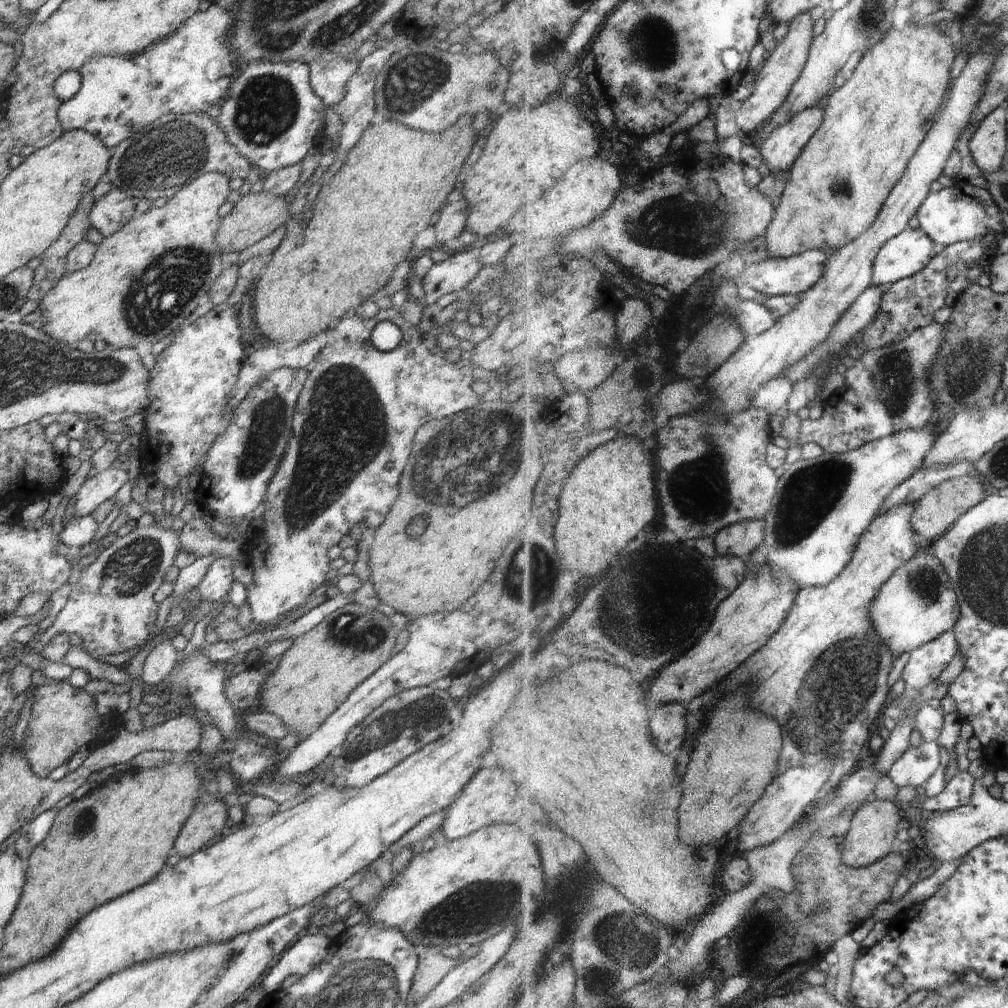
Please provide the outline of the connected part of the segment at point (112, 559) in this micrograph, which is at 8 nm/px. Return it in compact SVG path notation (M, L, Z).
M152 523L148 527L136 527L132 532L120 534L102 553L81 572L80 580L73 586L64 608L58 613L55 621L44 634L30 639L26 649L32 653L41 654L42 648L52 640L56 634L80 634L83 639L82 646L87 649L90 656L98 659L100 656L120 654L134 649L142 648L152 636L158 632L156 617L159 604L153 596L160 584L164 583L166 570L174 564L176 552L181 548L180 537L169 525L156 526Z

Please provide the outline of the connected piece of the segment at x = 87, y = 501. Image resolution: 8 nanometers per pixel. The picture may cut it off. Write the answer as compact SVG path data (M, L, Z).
M117 465L100 468L100 472L86 480L72 498L74 514L71 520L91 515L104 500L113 498L128 480L128 472L118 469Z

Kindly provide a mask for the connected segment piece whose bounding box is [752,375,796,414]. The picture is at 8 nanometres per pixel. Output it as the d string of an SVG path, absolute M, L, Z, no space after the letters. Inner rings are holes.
M788 376L770 380L766 388L760 390L760 400L752 398L752 406L765 409L766 412L773 414L778 410L787 407L787 404L794 394L796 382Z

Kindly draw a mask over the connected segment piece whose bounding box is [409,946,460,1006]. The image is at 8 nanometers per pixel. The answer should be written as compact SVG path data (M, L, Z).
M424 946L418 958L418 966L409 994L414 998L414 1006L426 1000L442 979L460 964L458 960L450 960L450 957L443 956L439 949L432 946Z

